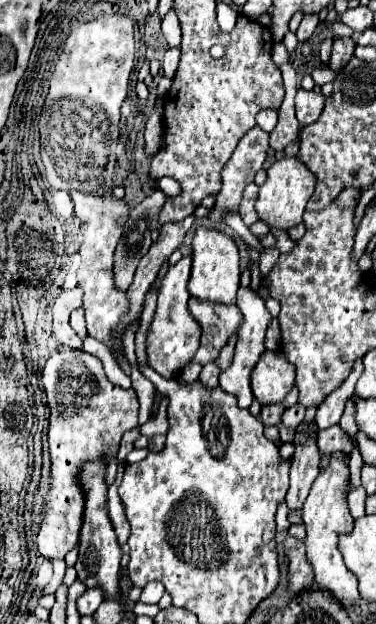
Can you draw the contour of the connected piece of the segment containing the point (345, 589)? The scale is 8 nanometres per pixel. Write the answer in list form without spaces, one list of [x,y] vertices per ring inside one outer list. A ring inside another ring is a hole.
[[[336,459],[330,461],[330,467],[318,475],[316,483],[310,489],[310,495],[302,507],[302,519],[306,525],[306,557],[314,567],[316,583],[322,591],[334,595],[336,599],[346,599],[350,603],[358,603],[360,591],[358,591],[358,579],[352,575],[352,571],[346,569],[342,555],[338,551],[338,539],[342,533],[352,533],[354,519],[348,511],[346,503],[346,481],[348,481],[348,465],[340,463]]]

